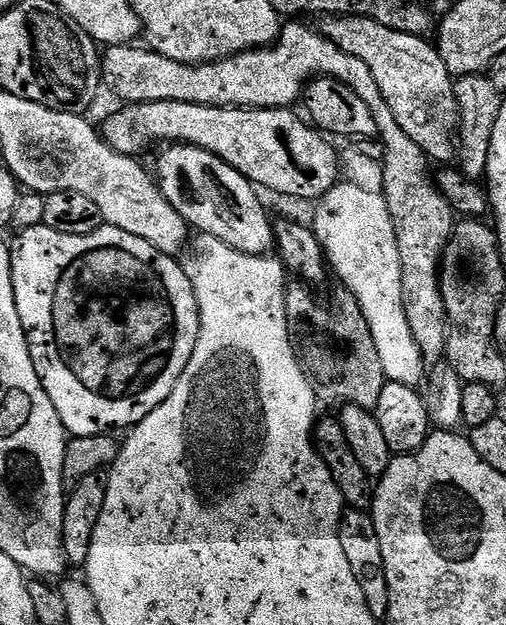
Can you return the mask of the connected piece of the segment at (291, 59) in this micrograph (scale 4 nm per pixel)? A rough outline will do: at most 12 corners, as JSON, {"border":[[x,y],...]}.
{"border":[[309,23],[211,65],[110,45],[121,103],[287,109],[347,83],[385,148],[380,192],[419,351],[445,352],[455,212],[371,67]]}

